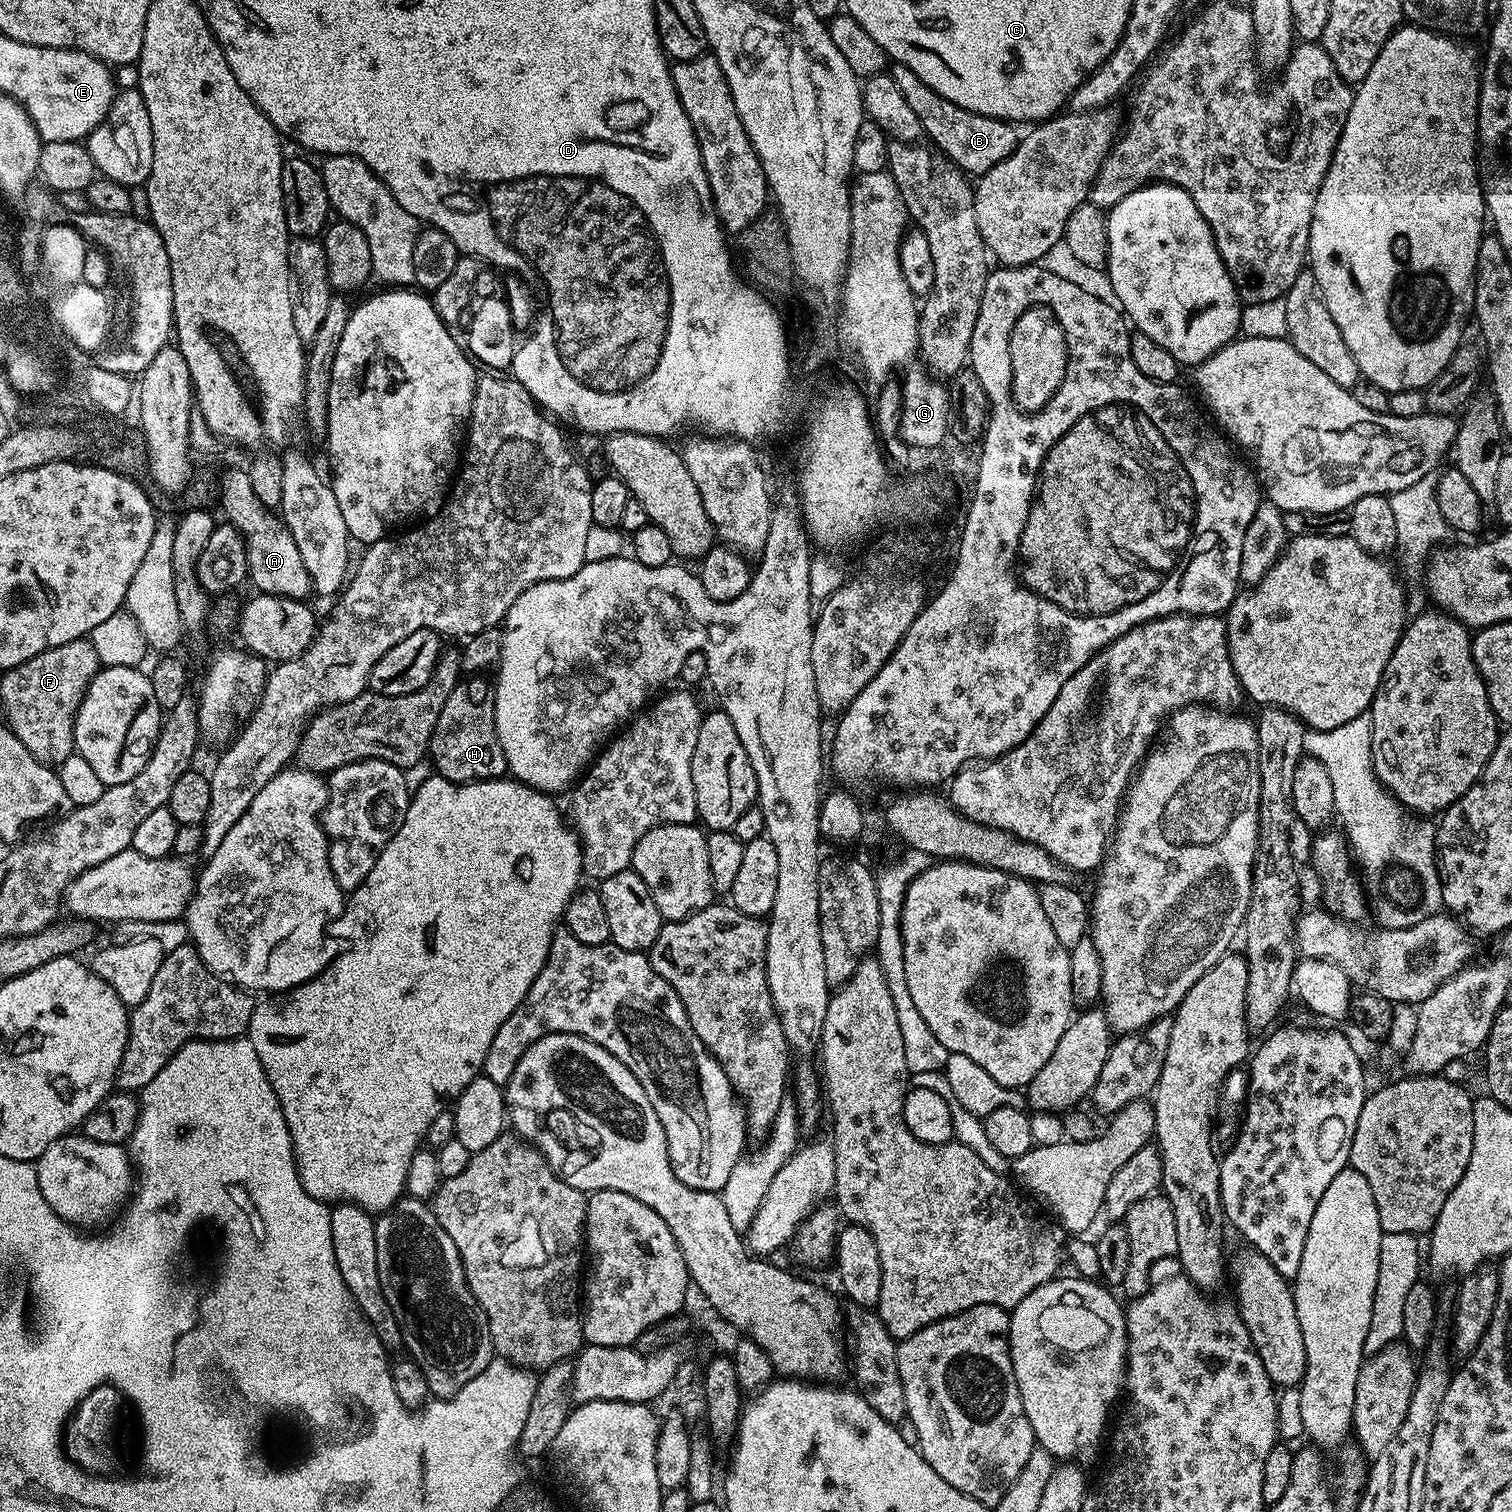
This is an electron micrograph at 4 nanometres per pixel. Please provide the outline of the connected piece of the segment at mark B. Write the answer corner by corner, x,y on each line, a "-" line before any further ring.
893,63
890,68
890,75
894,86
898,86
898,94
906,98
906,103
910,105
910,110
918,118
922,126
924,136
943,155
947,156
961,172
965,174
979,174
998,166
1020,145
1021,133
1016,132
1017,125
1007,120
990,118
982,114
974,114
970,110
962,110
962,106
954,106
950,98
942,98
942,94
934,94
914,70
905,64

